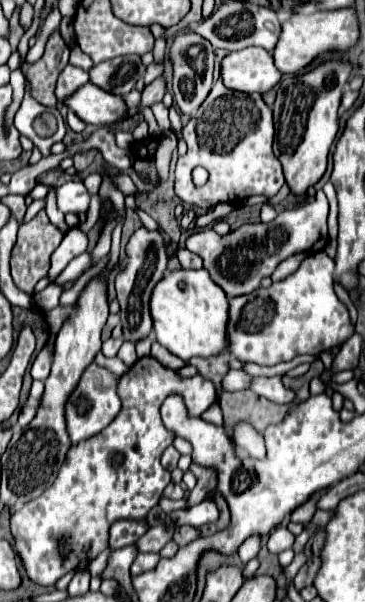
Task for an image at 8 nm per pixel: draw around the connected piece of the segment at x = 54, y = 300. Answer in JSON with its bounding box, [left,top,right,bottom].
[34,281,64,311]

